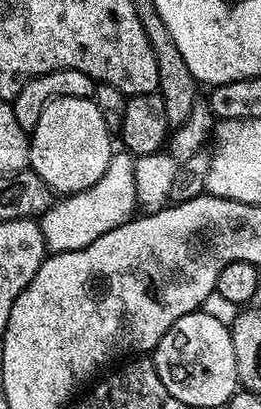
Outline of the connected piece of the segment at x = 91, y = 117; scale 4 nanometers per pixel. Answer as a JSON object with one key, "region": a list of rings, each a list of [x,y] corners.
{"region":[[[60,97],[45,107],[40,113],[40,121],[36,121],[34,130],[29,132],[30,158],[29,170],[35,171],[48,185],[55,196],[75,195],[100,181],[104,177],[104,169],[108,169],[108,161],[112,154],[110,139],[112,132],[104,125],[104,117],[100,117],[100,109],[96,109],[93,98]]]}

